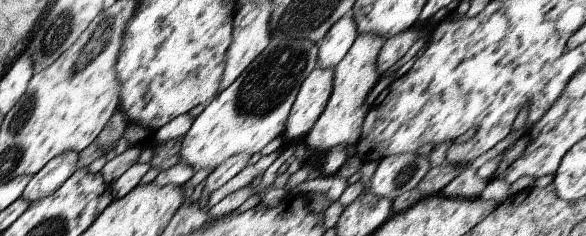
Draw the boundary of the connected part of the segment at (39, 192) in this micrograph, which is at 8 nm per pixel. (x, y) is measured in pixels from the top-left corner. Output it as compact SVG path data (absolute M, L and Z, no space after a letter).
M65 151L53 157L36 175L32 176L21 196L32 203L52 195L78 169L76 163L78 163L77 151Z

